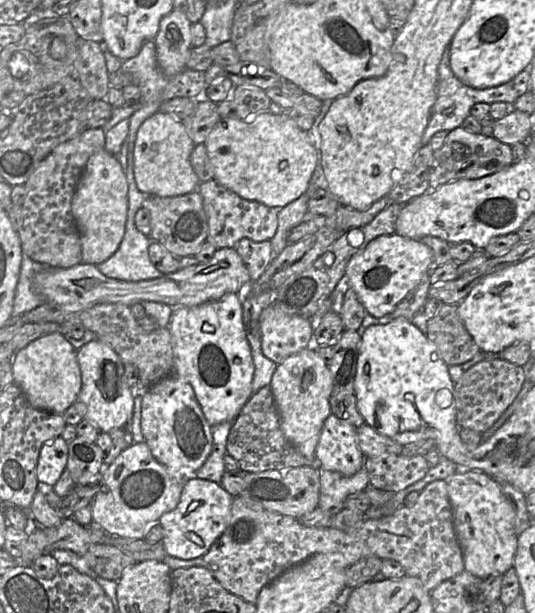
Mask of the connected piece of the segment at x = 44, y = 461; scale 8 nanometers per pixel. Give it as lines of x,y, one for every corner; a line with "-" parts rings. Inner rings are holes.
58,436
45,443
40,450
36,466
36,477
39,482
53,487
67,467
68,442

